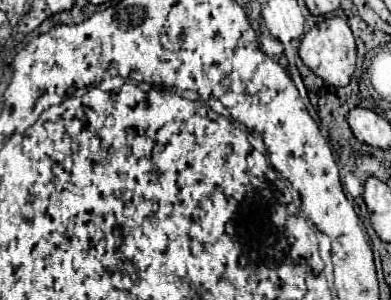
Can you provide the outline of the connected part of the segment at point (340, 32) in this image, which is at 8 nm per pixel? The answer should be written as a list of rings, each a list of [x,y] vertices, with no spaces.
[[[339,16],[325,18],[317,22],[301,40],[299,46],[299,56],[301,60],[327,84],[331,86],[347,86],[351,80],[351,74],[355,72],[355,60],[357,60],[357,48],[355,48],[355,38],[347,26],[347,22]]]

